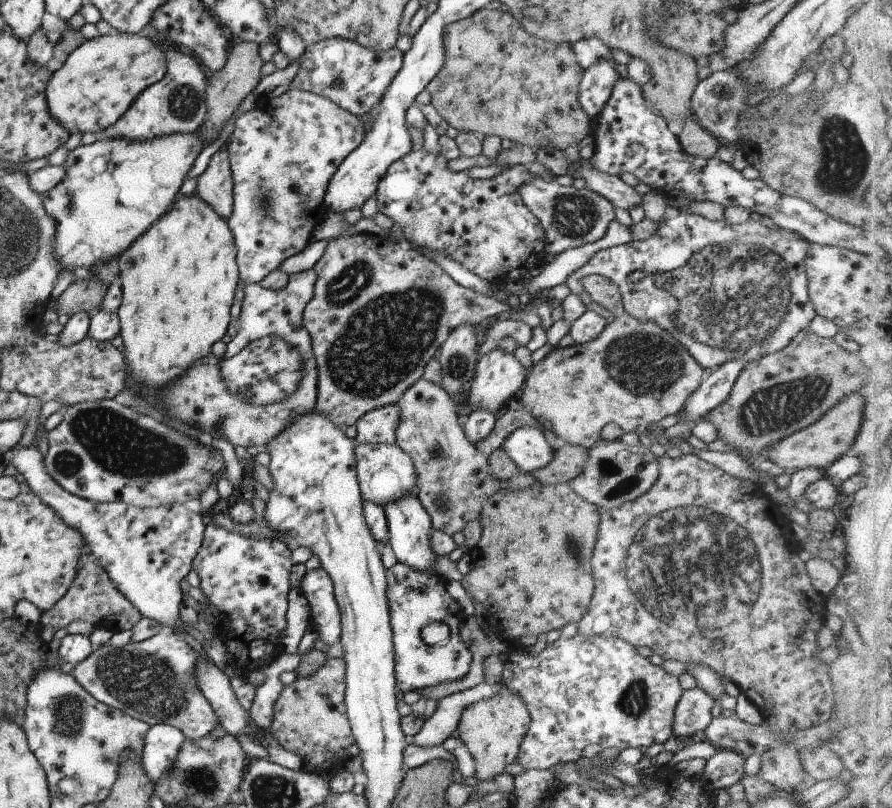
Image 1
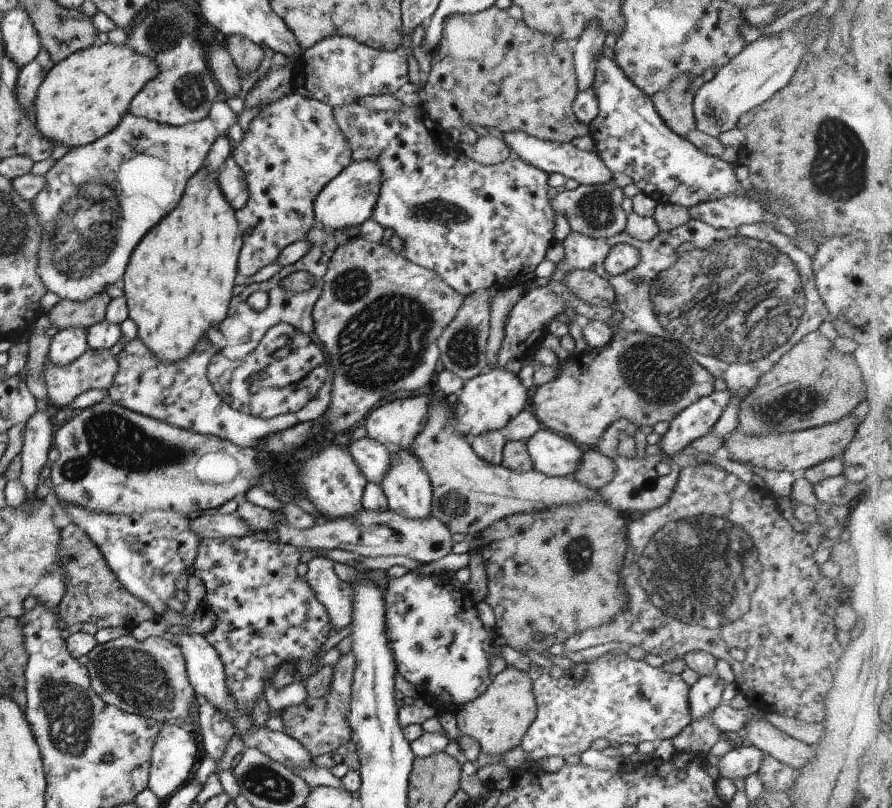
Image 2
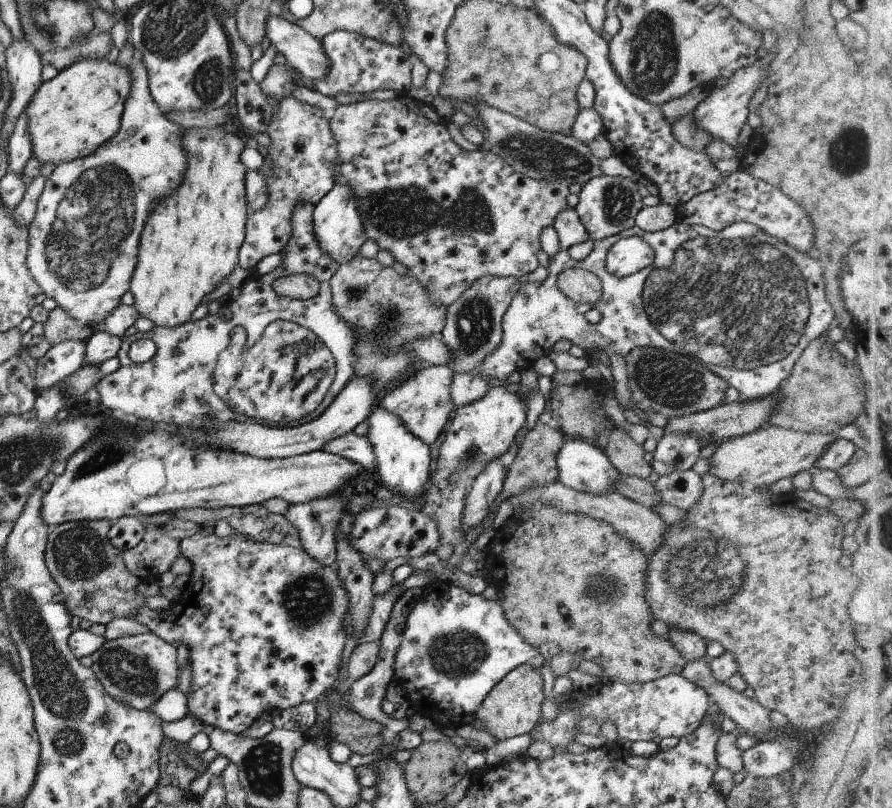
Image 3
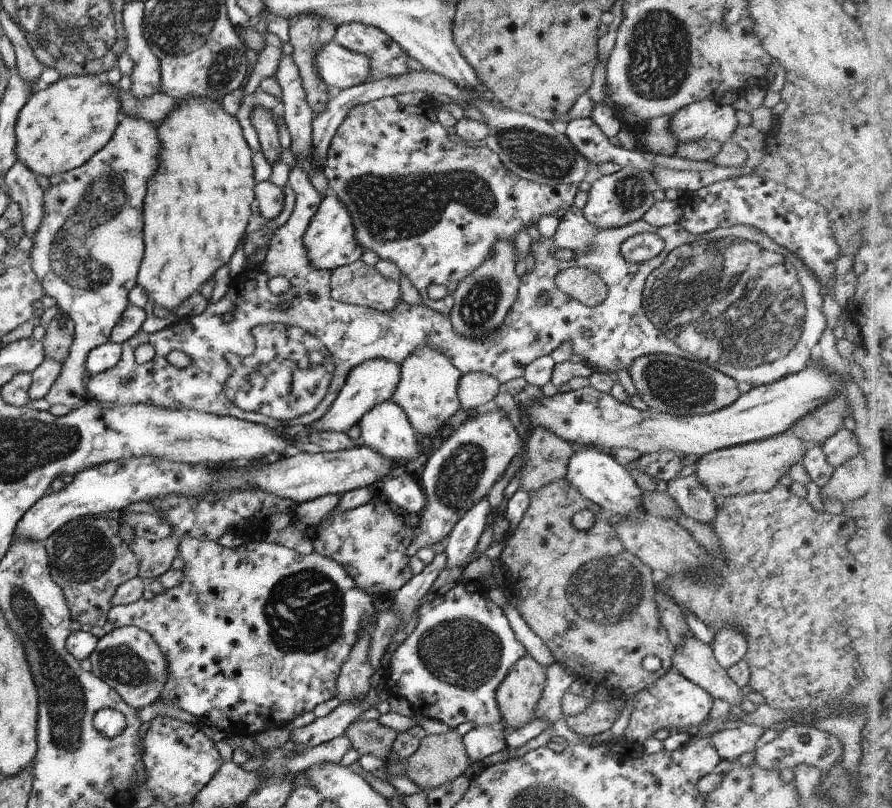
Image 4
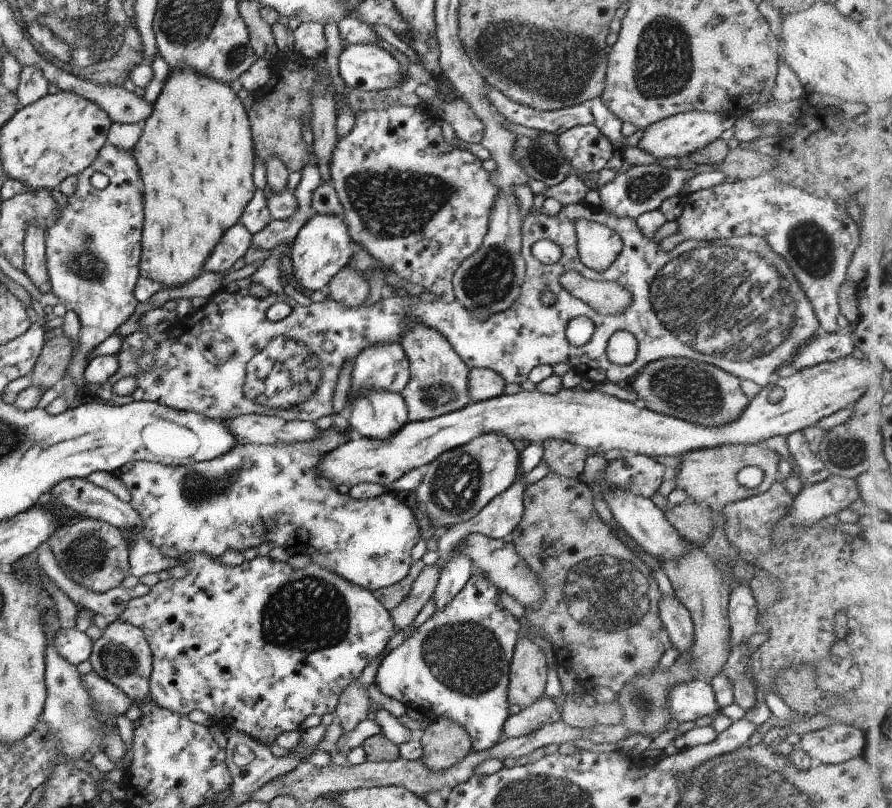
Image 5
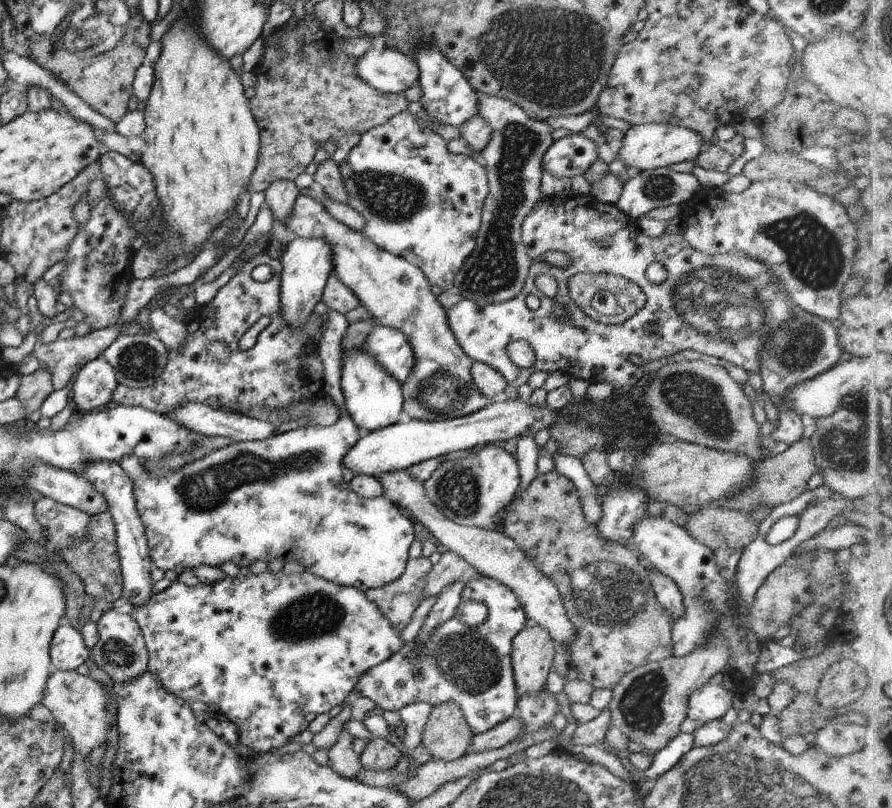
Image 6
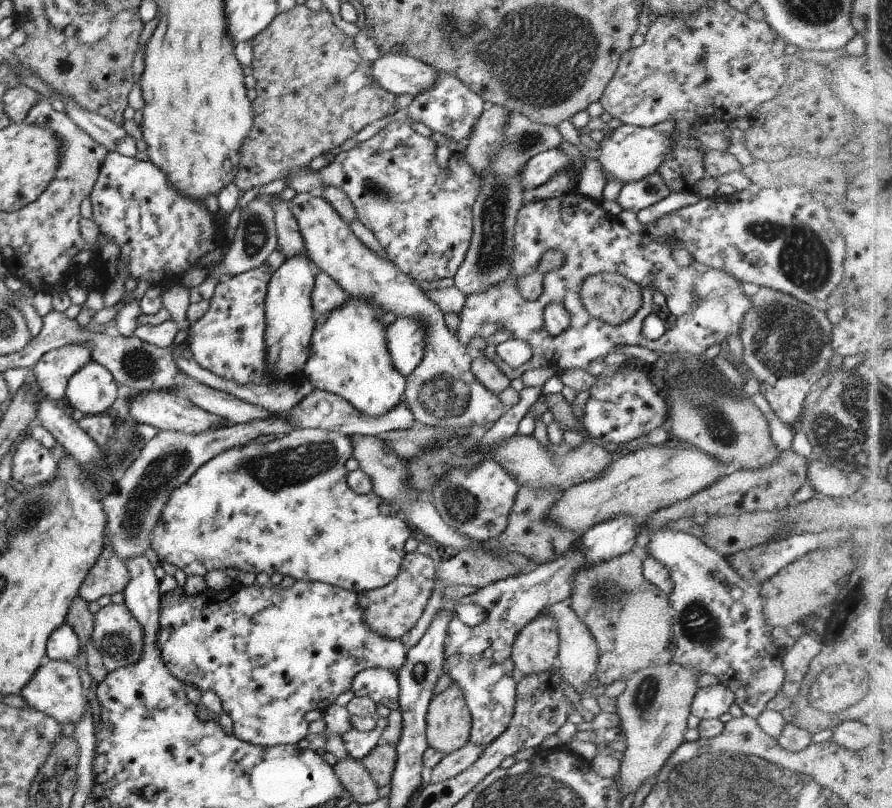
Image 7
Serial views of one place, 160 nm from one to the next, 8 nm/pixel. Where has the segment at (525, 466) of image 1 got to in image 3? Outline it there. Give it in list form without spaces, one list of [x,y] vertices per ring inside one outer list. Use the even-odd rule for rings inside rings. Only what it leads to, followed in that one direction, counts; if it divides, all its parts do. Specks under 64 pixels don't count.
[[[565,438],[556,454],[557,478],[561,484],[582,493],[602,495],[613,491],[618,480],[618,470],[609,462],[606,454],[593,442],[579,438]]]

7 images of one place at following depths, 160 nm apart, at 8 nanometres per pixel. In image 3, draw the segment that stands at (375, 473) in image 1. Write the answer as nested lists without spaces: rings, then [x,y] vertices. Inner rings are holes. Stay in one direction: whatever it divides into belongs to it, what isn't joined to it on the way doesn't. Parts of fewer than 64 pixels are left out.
[[[352,431],[326,442],[321,450],[349,459],[368,472],[375,466],[373,449],[366,436],[357,436]]]

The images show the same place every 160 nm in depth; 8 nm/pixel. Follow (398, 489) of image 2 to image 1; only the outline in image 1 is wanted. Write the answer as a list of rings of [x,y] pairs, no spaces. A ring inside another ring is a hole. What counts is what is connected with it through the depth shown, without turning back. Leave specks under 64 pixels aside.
[[[415,494],[399,497],[383,506],[388,532],[388,542],[399,563],[406,564],[419,572],[436,573],[432,570],[433,559],[437,556],[431,552],[428,545],[430,530],[432,529],[429,515],[421,506]]]

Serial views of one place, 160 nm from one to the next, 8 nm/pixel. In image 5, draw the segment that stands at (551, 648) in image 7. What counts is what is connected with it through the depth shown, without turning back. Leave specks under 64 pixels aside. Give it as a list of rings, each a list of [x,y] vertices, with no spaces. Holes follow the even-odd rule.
[[[521,628],[514,646],[508,672],[508,701],[520,708],[528,707],[543,696],[547,656],[525,635]]]

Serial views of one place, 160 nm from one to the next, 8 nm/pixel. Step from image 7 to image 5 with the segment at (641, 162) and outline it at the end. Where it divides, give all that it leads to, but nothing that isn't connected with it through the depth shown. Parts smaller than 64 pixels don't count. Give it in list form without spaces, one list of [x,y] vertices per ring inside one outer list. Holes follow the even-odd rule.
[[[705,111],[677,113],[646,126],[643,129],[641,138],[637,141],[636,147],[659,160],[669,157],[689,156],[692,152],[701,150],[710,142],[719,139],[720,134],[727,128],[732,129],[735,119],[736,117],[733,115]]]

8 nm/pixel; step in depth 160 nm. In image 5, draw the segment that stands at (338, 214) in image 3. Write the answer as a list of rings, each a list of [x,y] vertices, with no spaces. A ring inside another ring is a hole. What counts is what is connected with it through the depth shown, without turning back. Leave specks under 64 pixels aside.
[[[312,215],[299,229],[290,242],[289,260],[292,276],[299,284],[301,293],[322,292],[329,279],[343,269],[350,261],[351,242],[347,234],[346,224],[336,215]]]

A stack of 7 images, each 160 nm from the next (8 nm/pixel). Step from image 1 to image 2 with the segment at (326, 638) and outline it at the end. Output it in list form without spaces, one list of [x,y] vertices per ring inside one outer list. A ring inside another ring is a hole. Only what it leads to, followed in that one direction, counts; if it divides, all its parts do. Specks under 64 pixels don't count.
[[[322,554],[314,556],[306,563],[308,569],[304,578],[314,597],[325,607],[334,630],[347,626],[352,620],[353,589],[337,578],[332,564]]]

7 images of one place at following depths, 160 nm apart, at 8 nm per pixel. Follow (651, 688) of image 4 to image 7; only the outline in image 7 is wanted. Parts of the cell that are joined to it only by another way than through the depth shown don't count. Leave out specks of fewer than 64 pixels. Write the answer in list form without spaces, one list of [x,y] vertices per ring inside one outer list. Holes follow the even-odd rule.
[[[720,683],[697,688],[689,713],[699,720],[717,719],[733,703],[733,692]]]

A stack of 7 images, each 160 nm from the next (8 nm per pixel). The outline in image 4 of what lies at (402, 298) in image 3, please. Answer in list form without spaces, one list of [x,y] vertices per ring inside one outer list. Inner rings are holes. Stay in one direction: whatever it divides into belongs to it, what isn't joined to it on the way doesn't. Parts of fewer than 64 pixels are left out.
[[[359,259],[333,269],[328,280],[330,297],[342,303],[383,312],[401,301],[398,283],[383,278],[374,266],[368,266]]]

